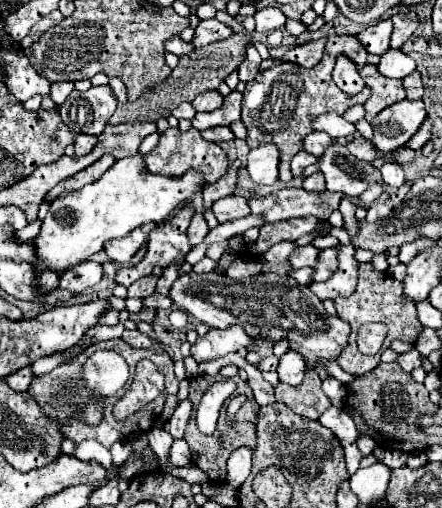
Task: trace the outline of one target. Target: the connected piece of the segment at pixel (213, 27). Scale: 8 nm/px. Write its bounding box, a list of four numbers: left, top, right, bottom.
[193,19,233,47]

